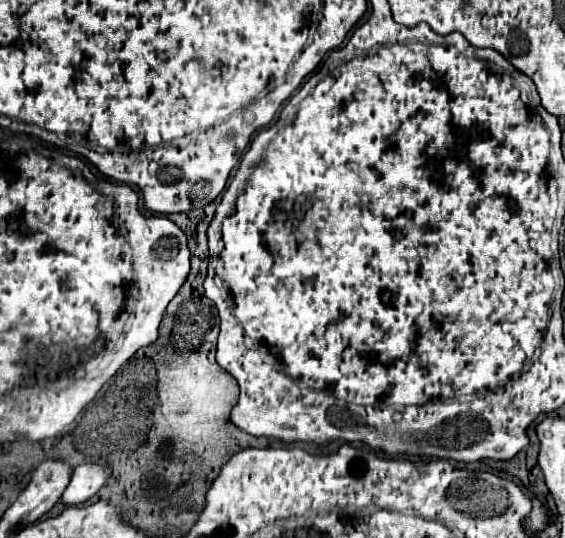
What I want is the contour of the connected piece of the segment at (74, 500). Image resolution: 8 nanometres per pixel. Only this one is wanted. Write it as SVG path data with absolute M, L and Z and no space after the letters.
M95 463L79 465L75 467L73 477L59 501L63 505L81 505L103 487L107 477L109 477L109 467L105 465L95 465Z

